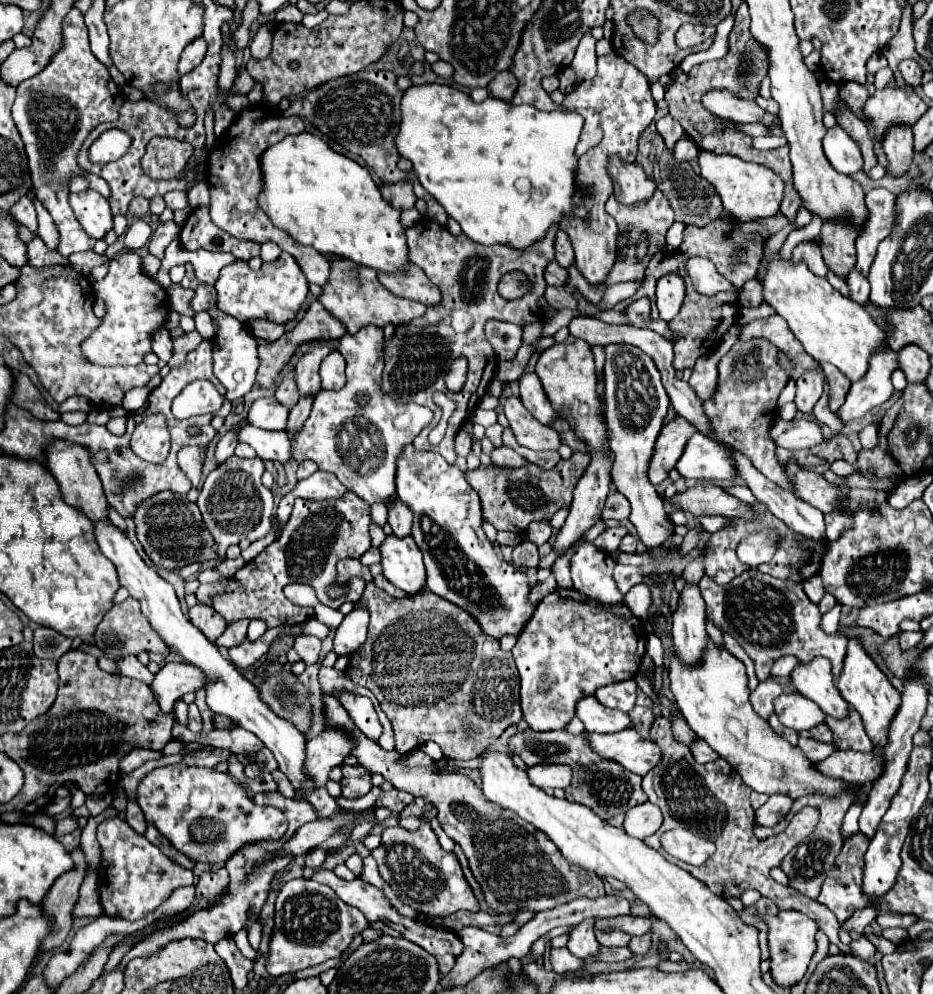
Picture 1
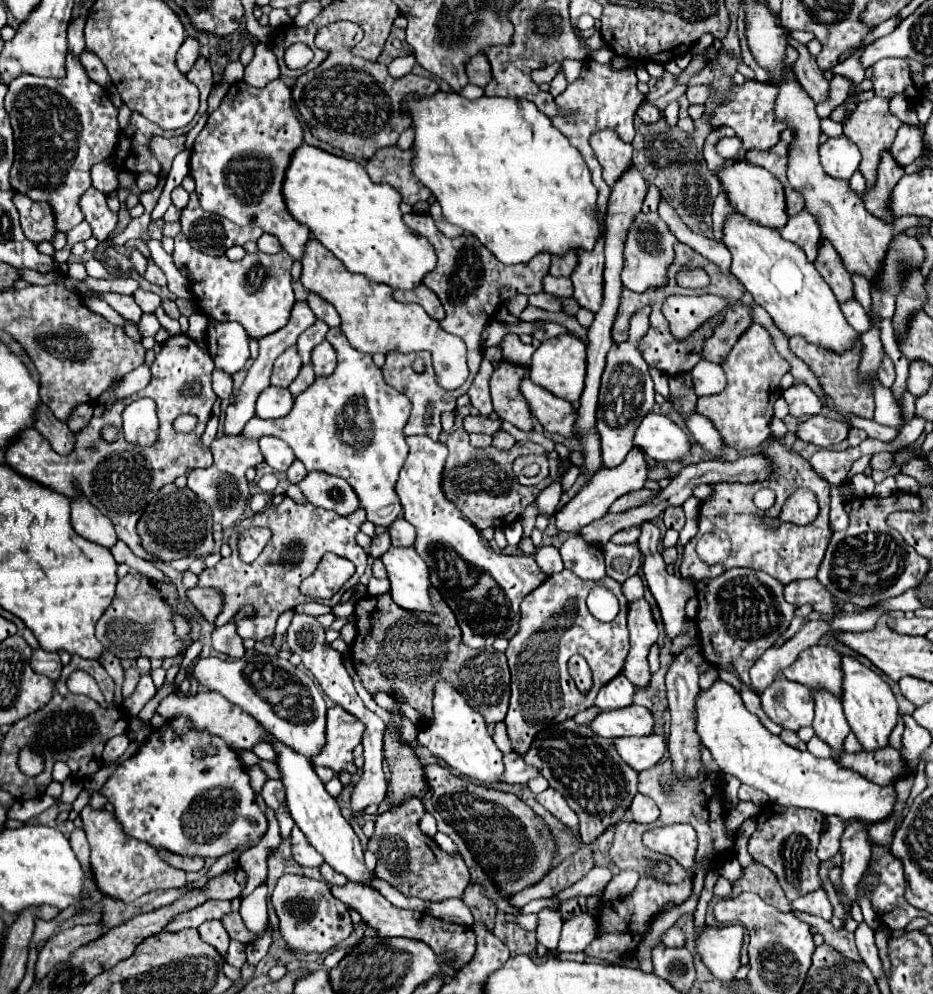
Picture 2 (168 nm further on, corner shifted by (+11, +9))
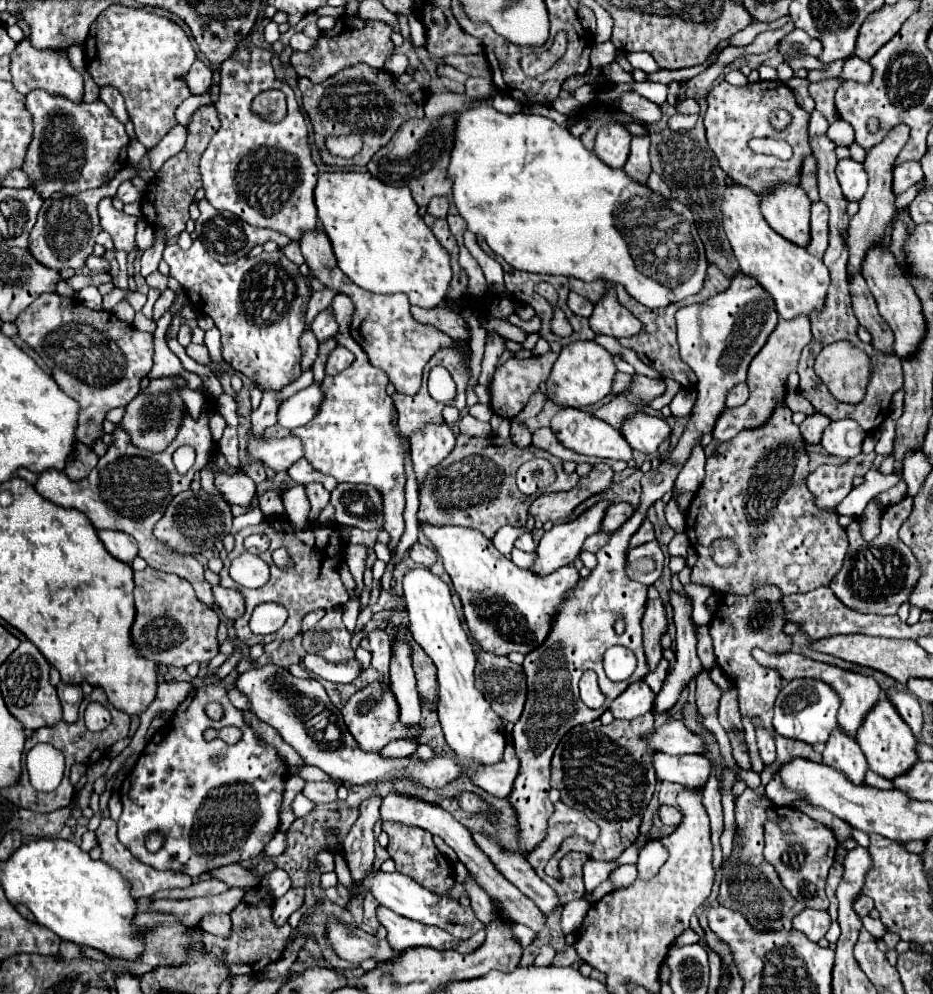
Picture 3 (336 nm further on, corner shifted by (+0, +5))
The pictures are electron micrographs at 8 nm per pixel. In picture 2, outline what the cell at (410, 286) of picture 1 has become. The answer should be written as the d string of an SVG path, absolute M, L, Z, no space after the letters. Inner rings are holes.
M419 283L415 289L409 289L409 291L393 289L393 297L403 303L419 303L433 319L441 319L445 315L443 307L439 303L439 297L425 283Z

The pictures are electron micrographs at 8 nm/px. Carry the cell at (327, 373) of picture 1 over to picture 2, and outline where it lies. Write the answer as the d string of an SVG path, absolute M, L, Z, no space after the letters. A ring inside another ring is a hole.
M323 341L319 343L313 353L311 353L311 361L313 361L313 369L317 377L327 377L335 371L335 363L337 363L337 353L333 351L333 347Z

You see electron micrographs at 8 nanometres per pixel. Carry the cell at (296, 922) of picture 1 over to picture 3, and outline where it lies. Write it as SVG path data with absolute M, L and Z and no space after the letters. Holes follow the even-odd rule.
M334 919L328 923L328 941L340 959L356 965L366 959L386 963L398 961L402 957L402 951L392 949L386 939L376 939L362 929L348 929L344 923L338 923Z

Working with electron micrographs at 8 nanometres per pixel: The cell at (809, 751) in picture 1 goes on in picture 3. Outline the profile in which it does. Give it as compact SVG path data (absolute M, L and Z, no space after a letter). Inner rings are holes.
M776 735L776 749L778 749L778 757L782 757L782 761L790 761L794 757L802 757L802 759L810 759L810 761L822 761L822 755L816 753L812 749L812 745L808 743L800 743L796 739L786 739L782 735Z

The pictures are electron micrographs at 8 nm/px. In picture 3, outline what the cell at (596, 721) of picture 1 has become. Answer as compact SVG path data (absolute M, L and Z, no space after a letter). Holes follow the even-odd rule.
M668 719L662 727L654 729L654 733L648 735L648 745L652 745L656 751L670 753L670 755L706 753L704 741L678 719Z

